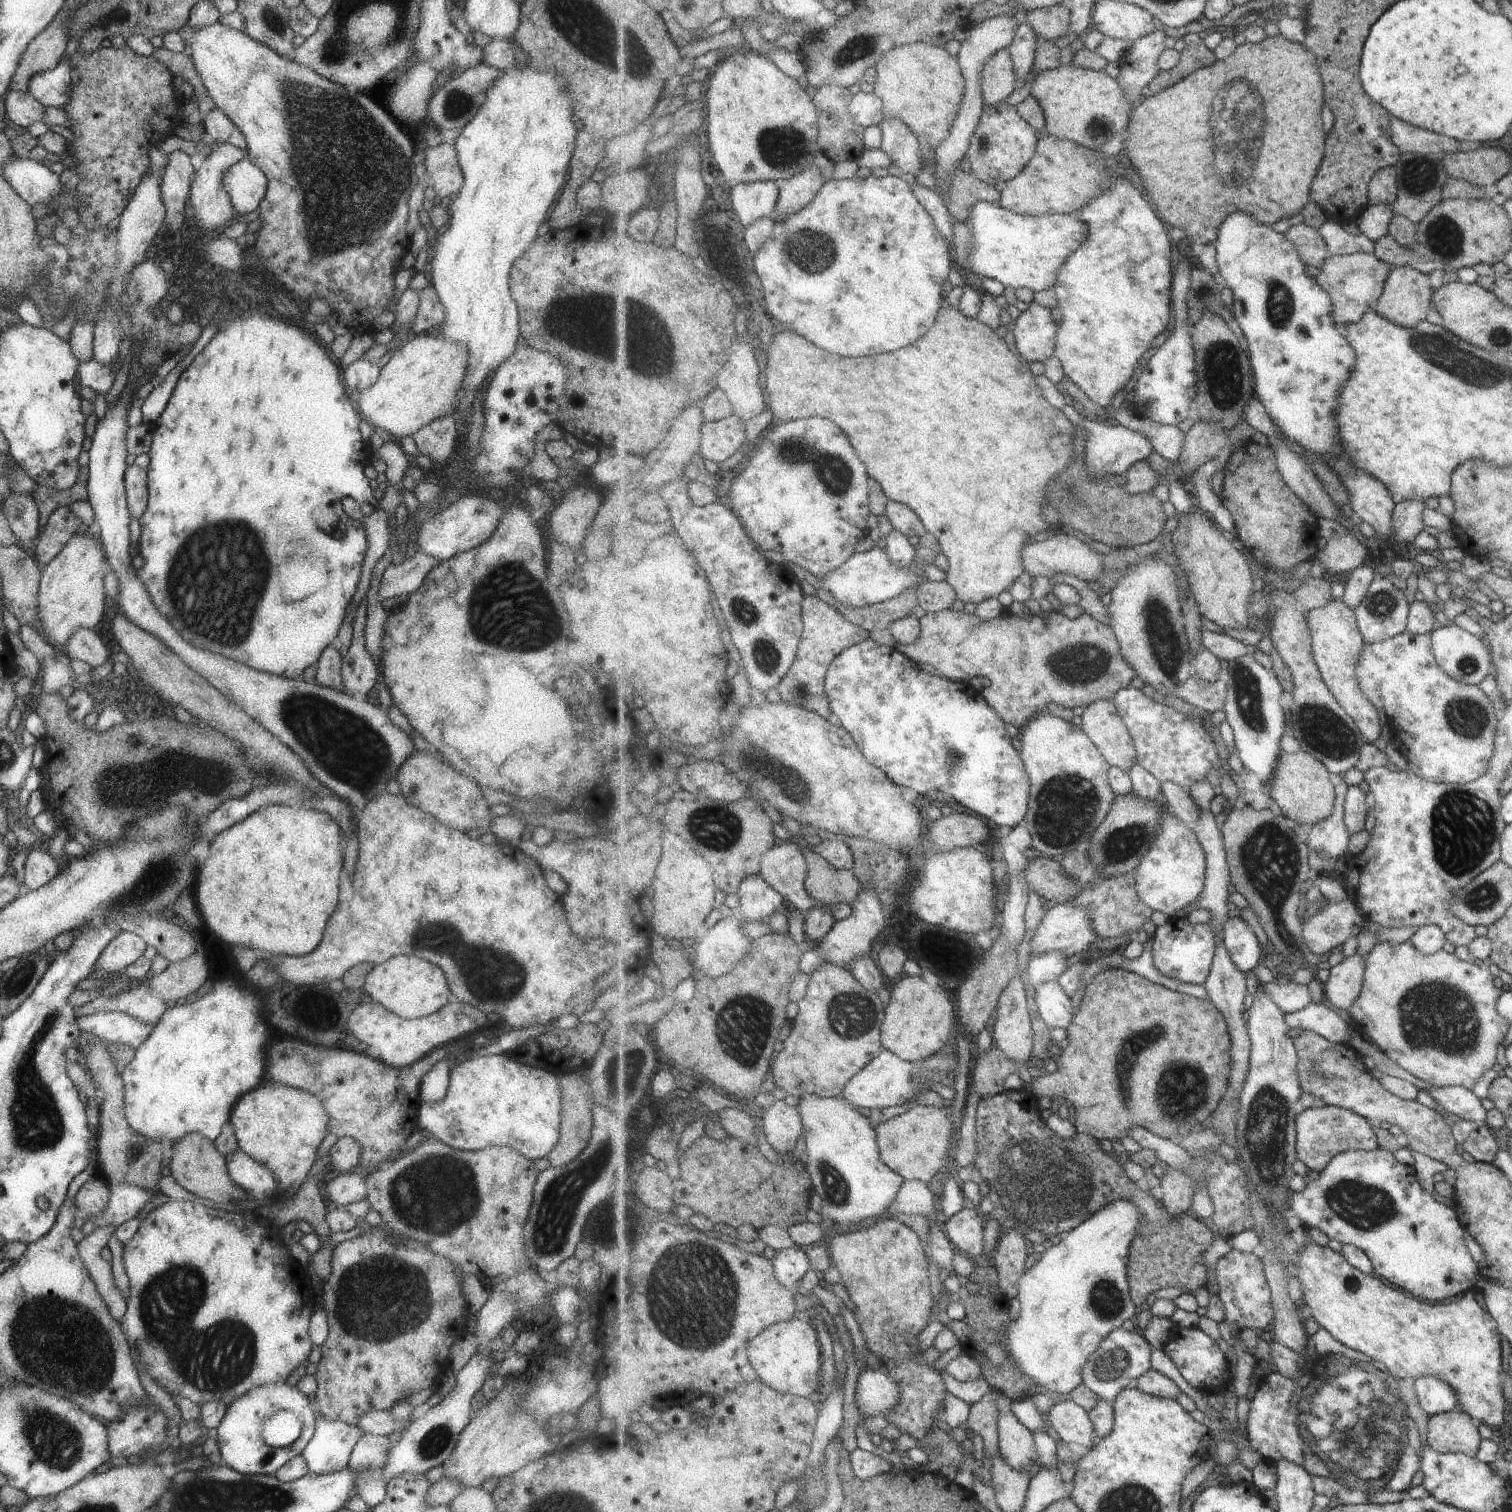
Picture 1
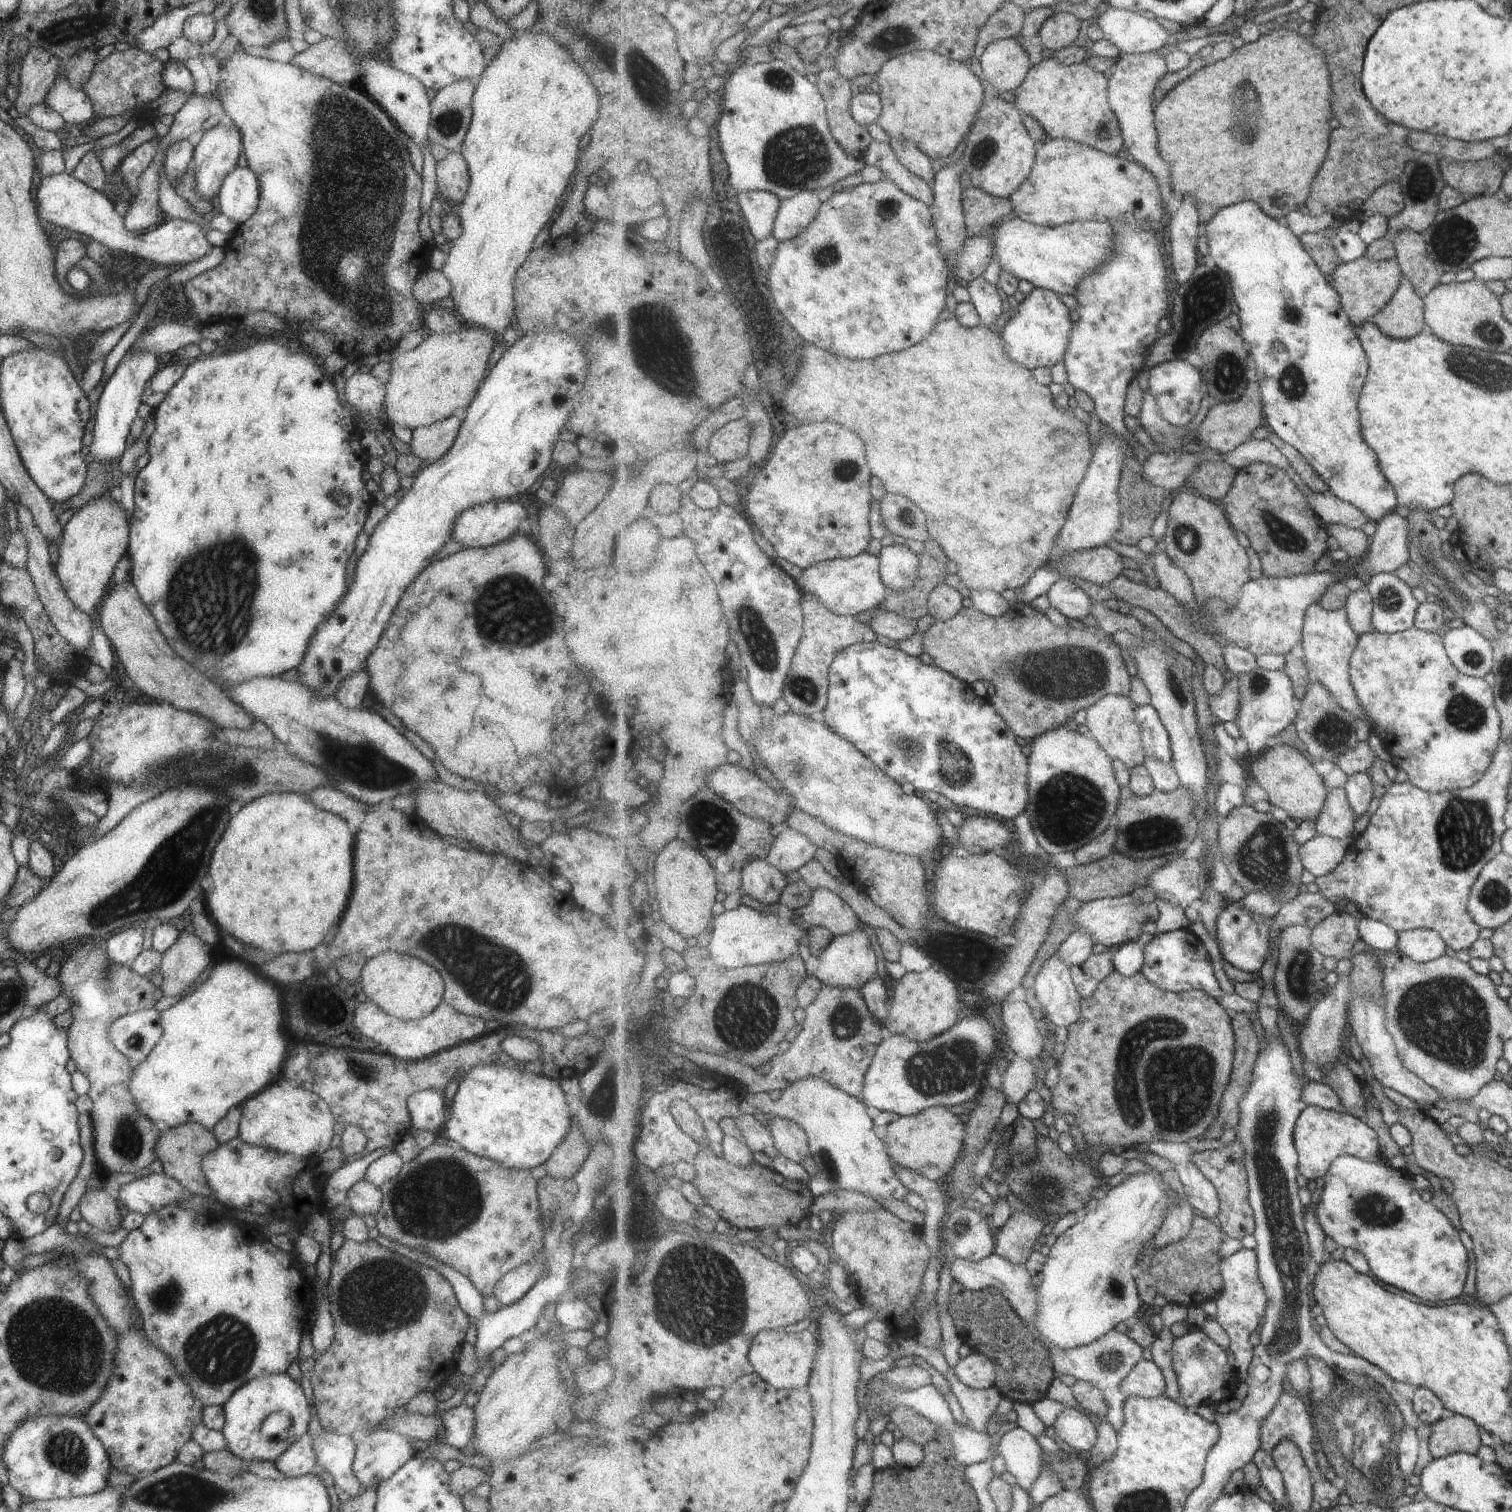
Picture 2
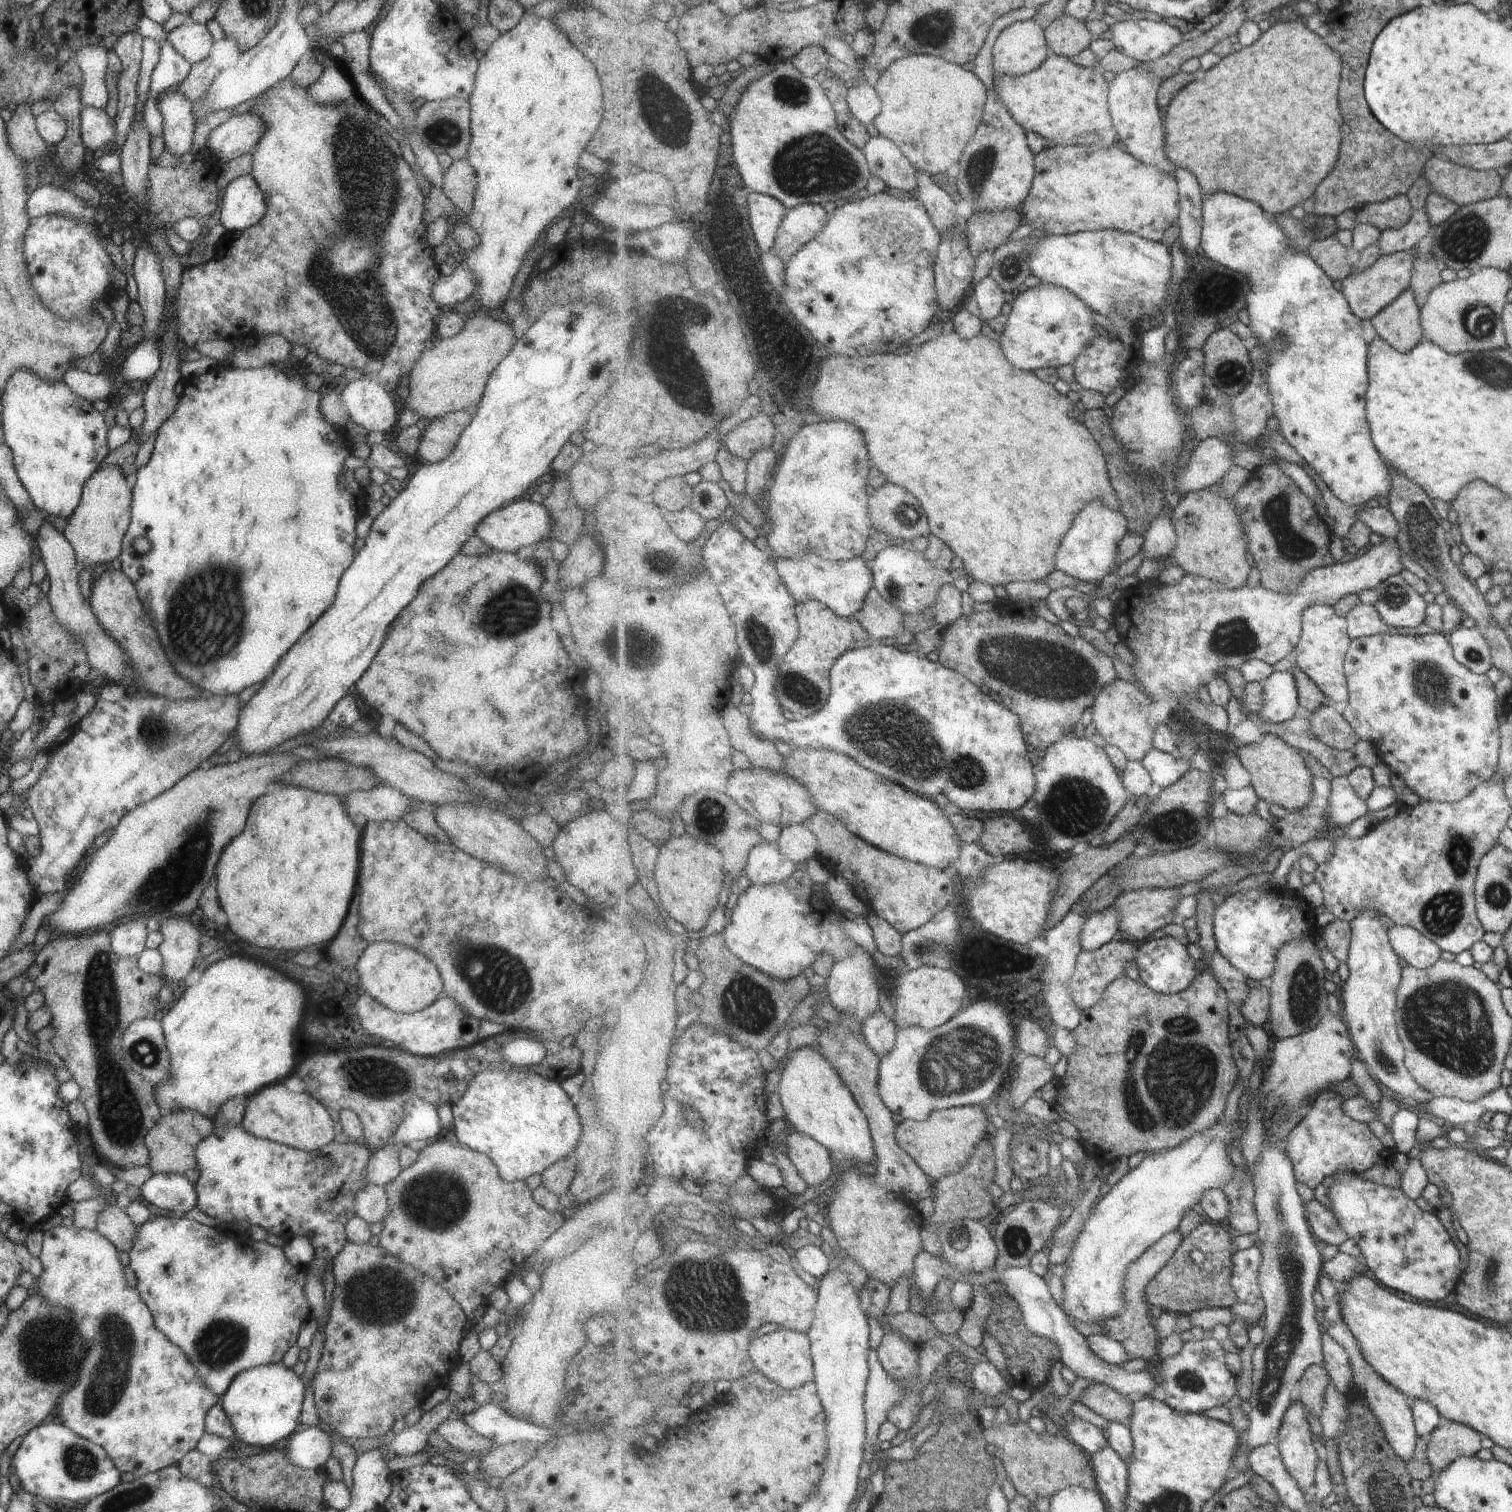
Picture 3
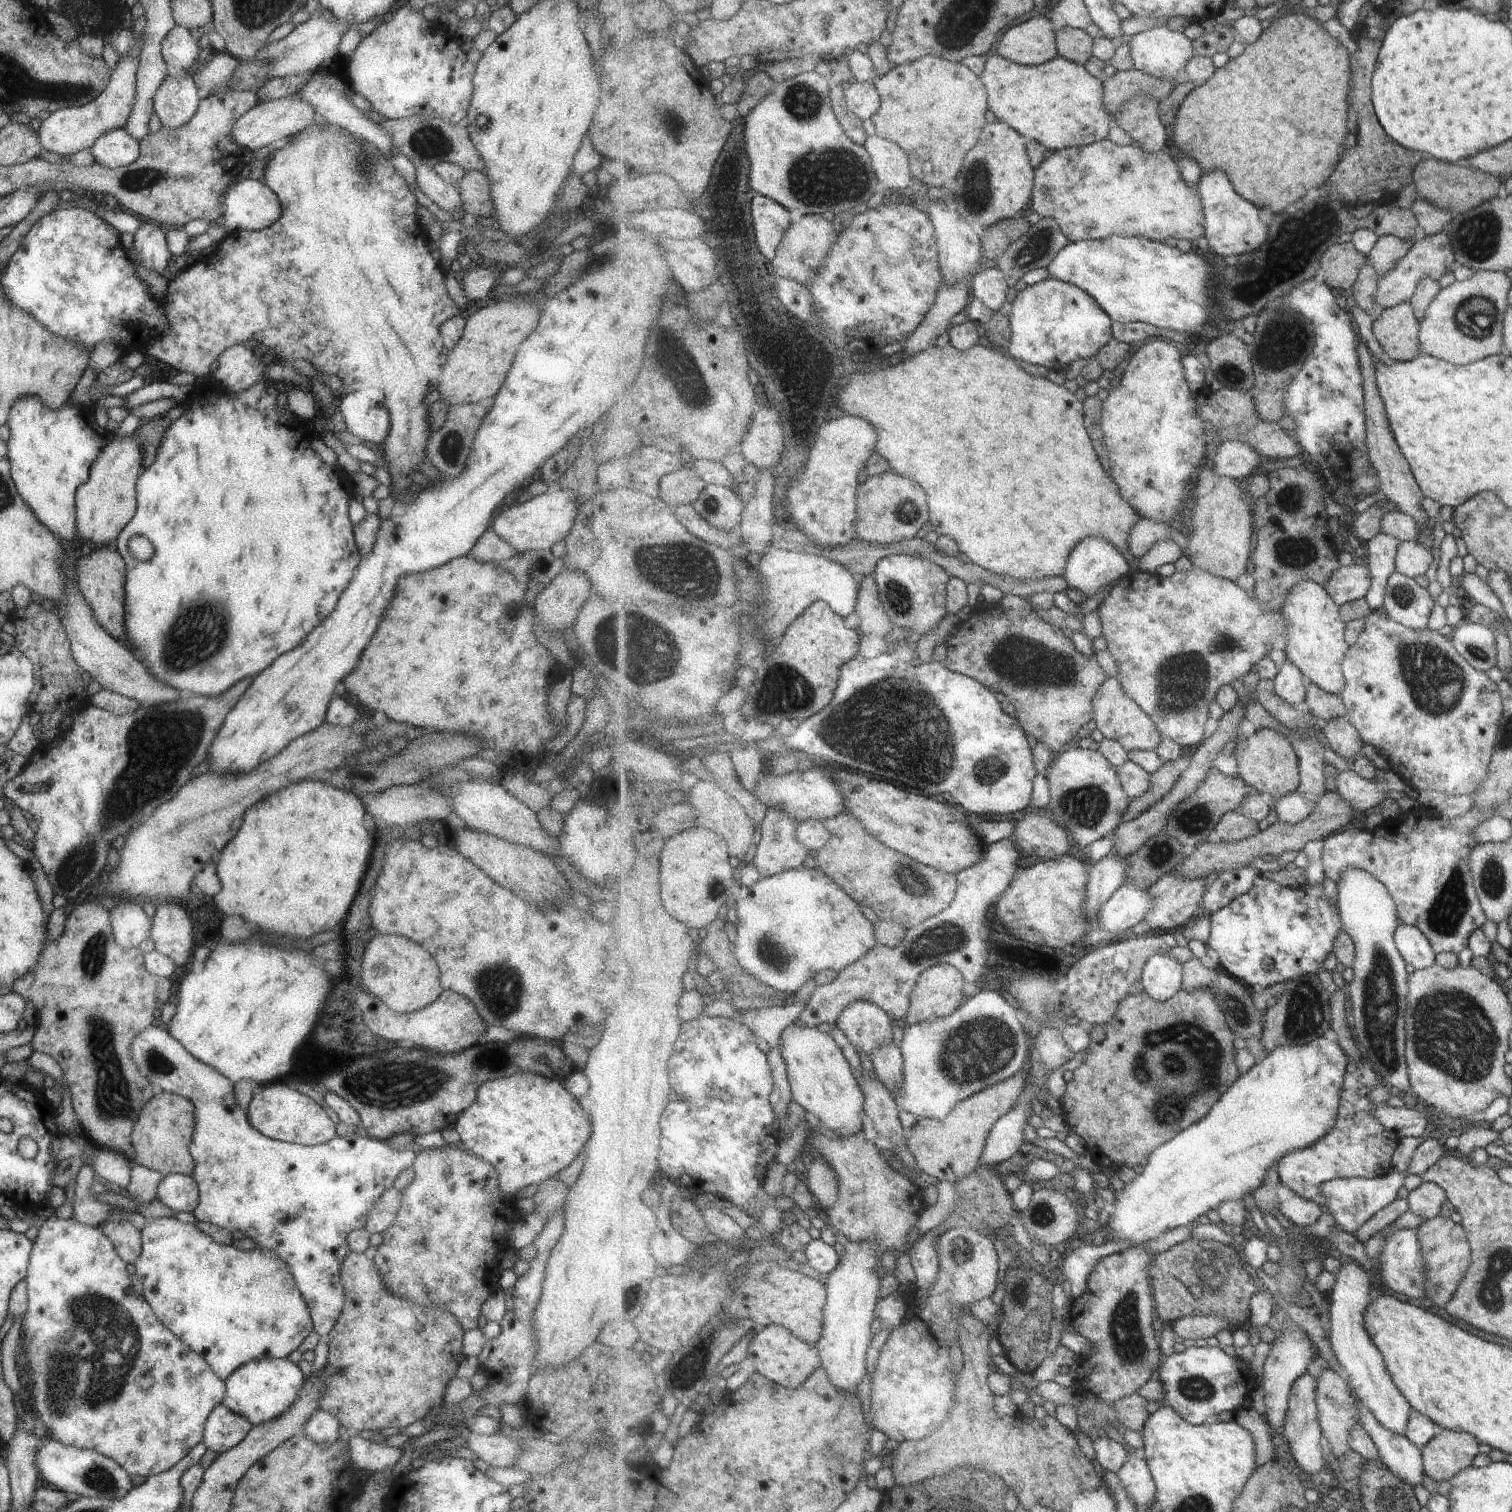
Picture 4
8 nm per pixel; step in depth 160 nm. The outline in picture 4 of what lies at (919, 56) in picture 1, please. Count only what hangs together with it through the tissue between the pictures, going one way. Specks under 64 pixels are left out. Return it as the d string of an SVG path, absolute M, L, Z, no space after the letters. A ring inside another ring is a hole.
M927 55L910 65L898 65L874 82L883 106L871 118L883 138L897 143L909 157L910 169L918 188L937 186L943 188L955 180L965 164L965 156L979 144L979 136L987 124L988 90L981 76L962 63Z

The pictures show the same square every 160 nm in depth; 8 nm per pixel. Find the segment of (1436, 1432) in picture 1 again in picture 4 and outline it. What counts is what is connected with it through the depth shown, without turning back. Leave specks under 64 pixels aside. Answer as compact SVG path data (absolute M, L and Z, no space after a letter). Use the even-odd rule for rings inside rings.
M1443 1429L1420 1449L1424 1474L1436 1483L1450 1481L1479 1455L1479 1443L1469 1433Z

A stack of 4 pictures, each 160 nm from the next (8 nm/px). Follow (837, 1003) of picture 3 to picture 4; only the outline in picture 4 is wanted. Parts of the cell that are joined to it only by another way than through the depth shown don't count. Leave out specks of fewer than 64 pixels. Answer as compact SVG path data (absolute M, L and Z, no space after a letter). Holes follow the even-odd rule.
M857 1001L849 1005L835 1024L858 1052L864 1052L873 1058L873 1054L883 1045L893 1040L894 1020L879 1005L867 1001Z

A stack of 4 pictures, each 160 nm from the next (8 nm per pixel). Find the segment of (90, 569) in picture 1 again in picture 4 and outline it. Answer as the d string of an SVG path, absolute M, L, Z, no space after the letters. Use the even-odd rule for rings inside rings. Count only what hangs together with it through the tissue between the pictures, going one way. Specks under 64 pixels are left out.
M135 435L114 437L107 441L90 464L87 480L74 494L76 535L89 541L92 548L107 546L119 531L136 514L136 480L144 471L142 446Z

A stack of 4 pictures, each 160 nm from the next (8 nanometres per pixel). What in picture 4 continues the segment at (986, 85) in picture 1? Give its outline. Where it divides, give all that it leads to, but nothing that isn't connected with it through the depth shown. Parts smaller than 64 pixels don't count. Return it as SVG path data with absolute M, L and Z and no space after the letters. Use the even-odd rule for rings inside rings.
M1033 14L1004 32L996 52L1025 66L1042 65L1060 55L1056 32L1051 19Z

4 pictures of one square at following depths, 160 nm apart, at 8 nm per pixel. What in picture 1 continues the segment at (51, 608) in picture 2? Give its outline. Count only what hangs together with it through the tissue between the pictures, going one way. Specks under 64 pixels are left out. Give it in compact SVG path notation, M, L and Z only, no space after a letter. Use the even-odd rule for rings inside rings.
M77 627L71 631L63 644L69 659L78 658L92 668L109 660L108 652L93 629Z

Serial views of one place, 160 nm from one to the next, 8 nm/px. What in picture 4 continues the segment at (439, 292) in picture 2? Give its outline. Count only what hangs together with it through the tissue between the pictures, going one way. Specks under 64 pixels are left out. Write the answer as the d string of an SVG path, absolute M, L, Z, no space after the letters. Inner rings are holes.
M496 265L495 267L469 269L466 273L458 275L457 278L467 300L479 300L485 296L489 298L496 282L495 278L502 273L500 265Z

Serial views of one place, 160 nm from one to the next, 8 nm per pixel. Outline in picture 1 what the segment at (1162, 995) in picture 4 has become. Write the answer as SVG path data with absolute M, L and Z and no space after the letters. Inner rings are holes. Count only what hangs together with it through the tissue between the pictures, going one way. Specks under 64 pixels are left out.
M1185 915L1170 917L1152 936L1152 958L1155 968L1169 978L1175 978L1187 984L1203 986L1210 977L1212 964L1216 957L1218 937L1210 924L1192 925Z

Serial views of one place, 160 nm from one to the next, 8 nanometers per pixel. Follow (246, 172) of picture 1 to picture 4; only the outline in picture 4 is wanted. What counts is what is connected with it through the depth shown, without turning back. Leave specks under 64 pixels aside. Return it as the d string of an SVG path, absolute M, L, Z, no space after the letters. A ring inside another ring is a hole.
M244 179L224 194L225 211L218 224L229 235L238 231L258 231L271 226L282 213L276 194L257 180Z

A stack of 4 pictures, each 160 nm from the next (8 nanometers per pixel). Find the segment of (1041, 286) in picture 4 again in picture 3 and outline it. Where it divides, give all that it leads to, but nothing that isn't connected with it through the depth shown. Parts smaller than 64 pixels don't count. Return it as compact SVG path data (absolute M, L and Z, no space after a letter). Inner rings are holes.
M1041 283L1027 288L1012 302L1005 332L999 344L1007 358L1021 370L1033 372L1039 368L1073 365L1083 349L1096 337L1092 306L1069 289Z

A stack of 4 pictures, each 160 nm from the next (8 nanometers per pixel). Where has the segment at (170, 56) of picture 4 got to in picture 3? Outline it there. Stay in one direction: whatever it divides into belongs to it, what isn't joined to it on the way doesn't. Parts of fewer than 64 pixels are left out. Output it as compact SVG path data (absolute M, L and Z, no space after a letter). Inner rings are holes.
M173 22L166 32L166 41L182 59L190 65L207 57L211 48L211 35L205 25L184 22Z

